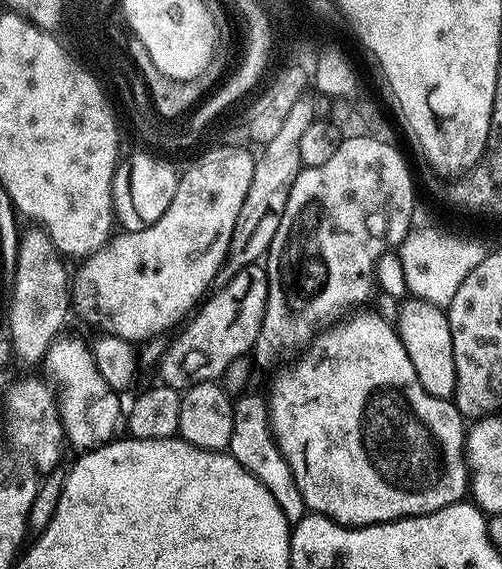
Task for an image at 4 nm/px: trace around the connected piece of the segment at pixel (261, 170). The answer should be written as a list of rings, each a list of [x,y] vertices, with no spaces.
[[[309,98],[295,102],[295,106],[291,106],[287,119],[283,122],[283,127],[279,129],[279,134],[275,134],[275,138],[271,138],[271,142],[264,144],[260,149],[261,156],[259,152],[259,155],[254,159],[251,186],[247,190],[247,198],[243,198],[243,206],[239,209],[235,230],[231,234],[231,242],[229,243],[231,256],[225,256],[227,268],[221,268],[223,274],[217,274],[216,283],[218,285],[226,284],[227,278],[231,278],[231,274],[235,274],[235,270],[243,270],[251,264],[251,258],[249,258],[248,263],[241,260],[241,256],[245,254],[245,250],[251,250],[251,240],[255,238],[255,232],[261,226],[261,222],[269,216],[283,218],[287,198],[291,194],[295,178],[303,167],[299,158],[299,138],[303,138],[303,130],[307,130],[307,126],[314,123],[314,120],[313,104]]]

